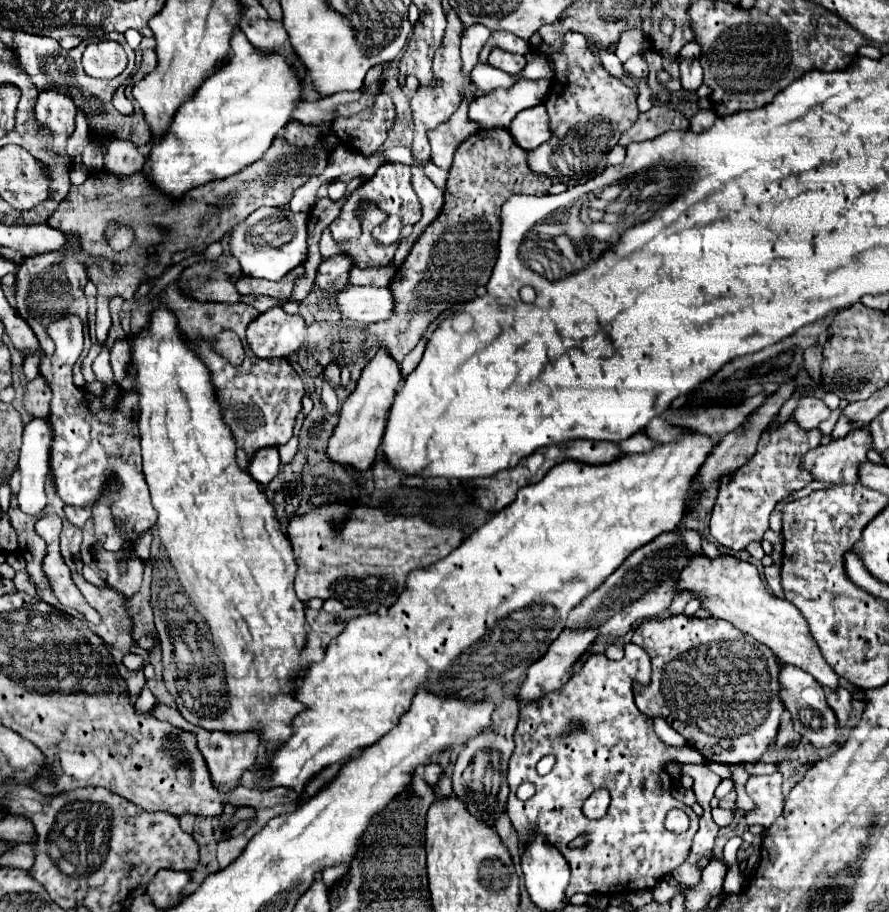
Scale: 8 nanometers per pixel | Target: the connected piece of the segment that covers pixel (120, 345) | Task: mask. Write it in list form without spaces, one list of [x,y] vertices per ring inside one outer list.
[[[116,340],[110,348],[112,354],[112,368],[116,380],[122,380],[126,376],[126,362],[130,362],[130,346],[128,340]]]

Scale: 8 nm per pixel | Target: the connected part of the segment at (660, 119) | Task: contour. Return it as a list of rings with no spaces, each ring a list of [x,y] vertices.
[[[652,106],[648,112],[640,114],[638,120],[630,130],[626,130],[620,138],[620,146],[628,146],[630,142],[640,142],[648,138],[656,138],[658,134],[664,134],[668,130],[688,130],[688,120],[668,106]]]

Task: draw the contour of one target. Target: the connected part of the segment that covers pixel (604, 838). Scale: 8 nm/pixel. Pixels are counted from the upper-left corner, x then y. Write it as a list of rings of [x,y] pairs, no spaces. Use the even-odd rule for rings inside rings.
[[[630,642],[624,646],[624,658],[620,662],[608,660],[604,654],[592,654],[582,666],[582,670],[574,674],[570,682],[566,682],[566,686],[520,708],[520,722],[514,732],[516,748],[508,764],[508,784],[510,784],[508,814],[522,842],[536,830],[548,836],[550,842],[566,856],[572,868],[572,883],[569,889],[571,895],[578,892],[582,894],[628,892],[630,894],[634,890],[654,888],[666,874],[670,874],[686,860],[692,846],[692,838],[698,830],[698,816],[692,812],[692,808],[684,806],[672,796],[674,782],[672,776],[666,772],[668,760],[672,762],[700,760],[698,750],[690,746],[674,748],[664,744],[656,736],[652,728],[652,718],[646,718],[634,704],[634,694],[632,694],[634,684],[642,684],[642,686],[650,684],[650,658],[640,646]],[[572,722],[580,722],[582,730],[572,732],[570,730]],[[548,754],[556,758],[556,764],[546,776],[538,776],[538,772],[532,770],[536,770],[540,758]],[[522,782],[532,782],[536,786],[536,794],[526,802],[516,798],[516,788]],[[598,788],[606,788],[610,792],[612,802],[604,818],[588,820],[582,814],[582,804]],[[672,808],[684,810],[690,818],[690,828],[682,834],[674,834],[664,828],[664,818]],[[582,834],[586,836],[586,846],[570,848],[568,844]]]

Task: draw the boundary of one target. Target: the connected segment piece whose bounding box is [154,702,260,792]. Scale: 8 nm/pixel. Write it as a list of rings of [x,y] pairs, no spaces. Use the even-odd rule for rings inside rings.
[[[156,702],[156,706],[154,706],[154,716],[156,716],[158,720],[166,720],[166,722],[174,724],[176,728],[182,728],[182,730],[186,730],[186,732],[190,732],[190,734],[196,736],[198,750],[200,750],[202,756],[206,758],[206,764],[208,764],[212,782],[218,784],[222,792],[234,790],[234,788],[238,786],[238,778],[242,776],[242,772],[250,770],[250,768],[256,764],[258,736],[260,736],[258,730],[248,730],[248,732],[218,732],[218,730],[204,730],[204,728],[192,726],[190,722],[186,722],[186,720],[178,714],[178,710],[168,708],[168,706],[162,704],[162,702]]]

